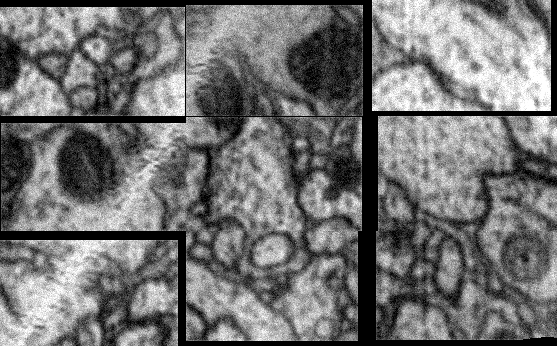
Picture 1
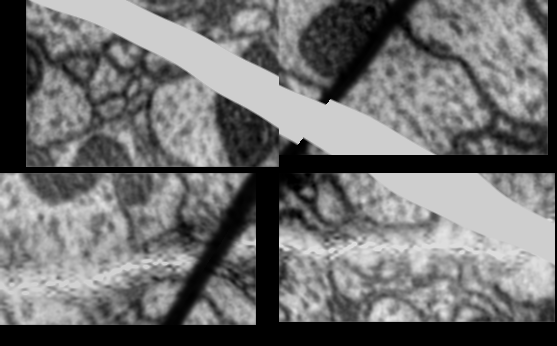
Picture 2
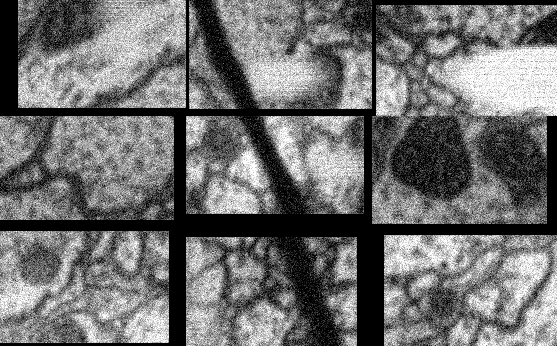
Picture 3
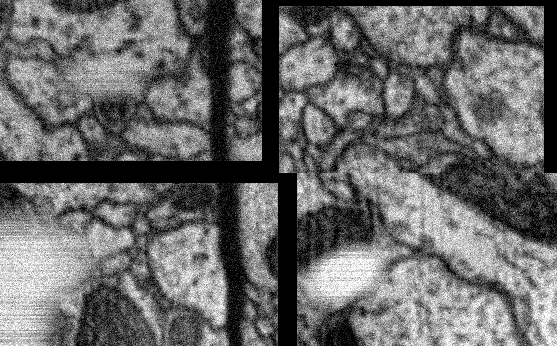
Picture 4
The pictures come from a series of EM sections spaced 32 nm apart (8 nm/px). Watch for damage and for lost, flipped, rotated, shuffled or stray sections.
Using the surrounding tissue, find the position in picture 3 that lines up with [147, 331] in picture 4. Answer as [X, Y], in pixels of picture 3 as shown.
[399, 150]

